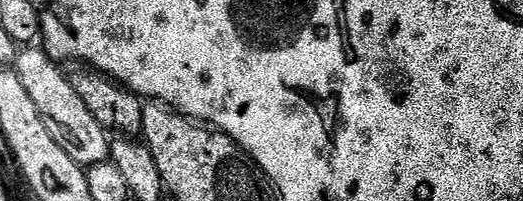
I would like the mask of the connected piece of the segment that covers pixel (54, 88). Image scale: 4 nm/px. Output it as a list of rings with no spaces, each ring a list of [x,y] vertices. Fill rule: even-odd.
[[[26,46],[19,51],[16,61],[16,71],[24,90],[32,97],[36,110],[40,110],[40,118],[44,118],[44,126],[48,126],[48,134],[56,138],[60,150],[68,154],[76,163],[89,166],[91,164],[105,164],[110,155],[111,137],[106,129],[92,118],[92,110],[84,106],[84,102],[72,90],[66,72],[61,68],[59,61],[52,59],[46,53],[45,47]]]

